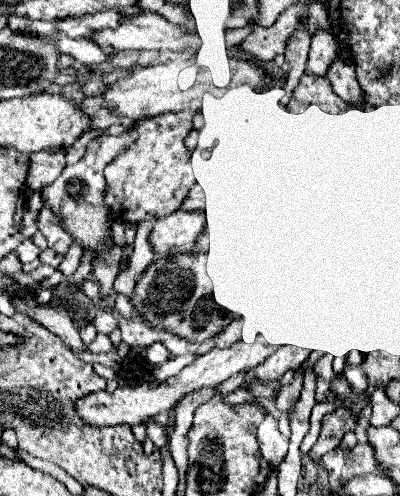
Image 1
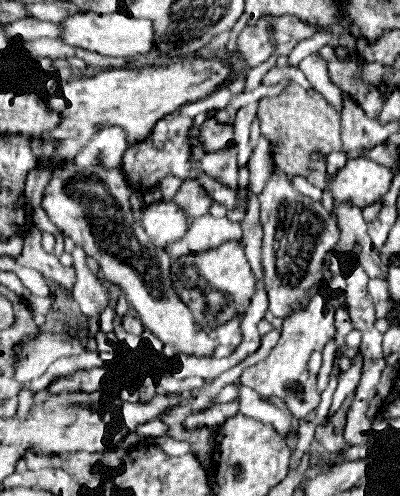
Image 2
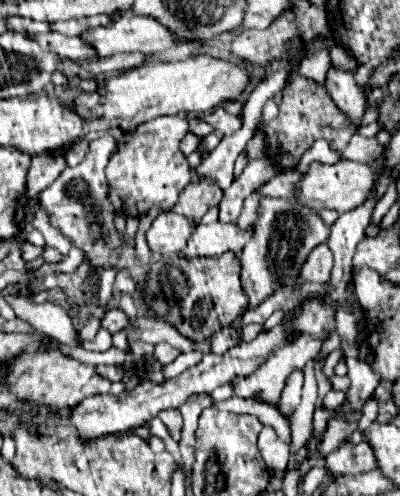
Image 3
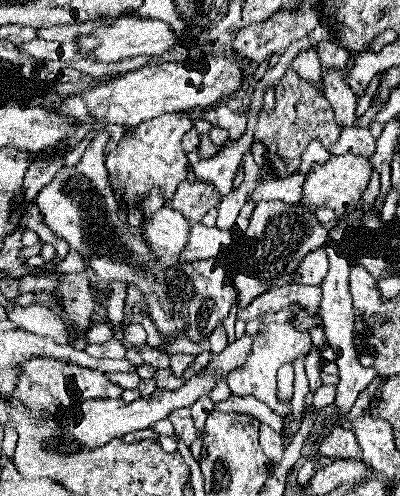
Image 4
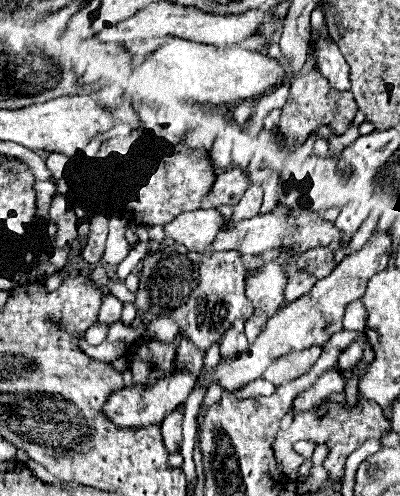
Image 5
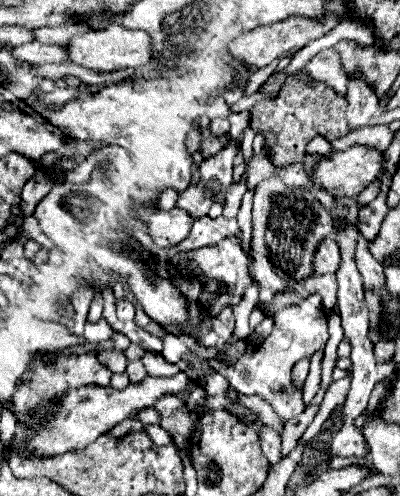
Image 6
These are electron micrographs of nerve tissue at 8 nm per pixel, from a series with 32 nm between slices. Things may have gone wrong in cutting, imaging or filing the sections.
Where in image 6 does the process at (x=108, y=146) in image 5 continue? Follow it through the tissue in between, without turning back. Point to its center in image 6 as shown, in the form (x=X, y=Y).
(x=85, y=221)

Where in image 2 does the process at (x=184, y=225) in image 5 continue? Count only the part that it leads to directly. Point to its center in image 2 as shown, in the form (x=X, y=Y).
(x=165, y=224)

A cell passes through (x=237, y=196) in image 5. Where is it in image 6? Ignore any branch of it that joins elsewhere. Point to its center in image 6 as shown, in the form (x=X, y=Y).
(x=199, y=198)

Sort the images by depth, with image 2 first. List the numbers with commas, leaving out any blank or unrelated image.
2, 6, 4, 3, 1, 5

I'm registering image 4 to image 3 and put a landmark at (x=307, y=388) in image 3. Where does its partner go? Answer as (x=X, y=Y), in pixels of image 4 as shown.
(x=299, y=384)

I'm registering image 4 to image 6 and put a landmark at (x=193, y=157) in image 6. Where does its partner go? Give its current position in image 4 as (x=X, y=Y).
(x=184, y=157)

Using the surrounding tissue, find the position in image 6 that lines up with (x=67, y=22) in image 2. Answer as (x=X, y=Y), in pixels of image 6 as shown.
(x=64, y=45)

